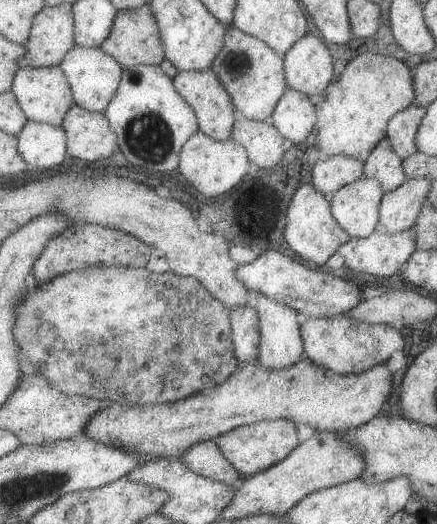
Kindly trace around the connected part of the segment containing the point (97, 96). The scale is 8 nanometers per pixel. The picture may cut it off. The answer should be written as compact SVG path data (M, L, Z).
M77 45L69 51L61 66L73 87L75 103L92 113L105 113L121 86L124 75L122 64L118 63L118 60L114 59L110 53L106 53L102 47L80 47Z

